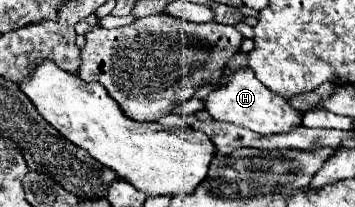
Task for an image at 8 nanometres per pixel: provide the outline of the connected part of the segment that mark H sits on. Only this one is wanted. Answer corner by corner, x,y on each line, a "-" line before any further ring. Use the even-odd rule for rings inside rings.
240,67
236,69
226,85
216,87
206,99
204,99
206,111
216,119
216,121
230,121
234,125
246,127
250,131
256,131
260,135
272,135
272,133
282,133
290,131
292,127
302,123
300,111
292,109
288,101
276,93
272,93
268,87
264,87
256,77
250,67

